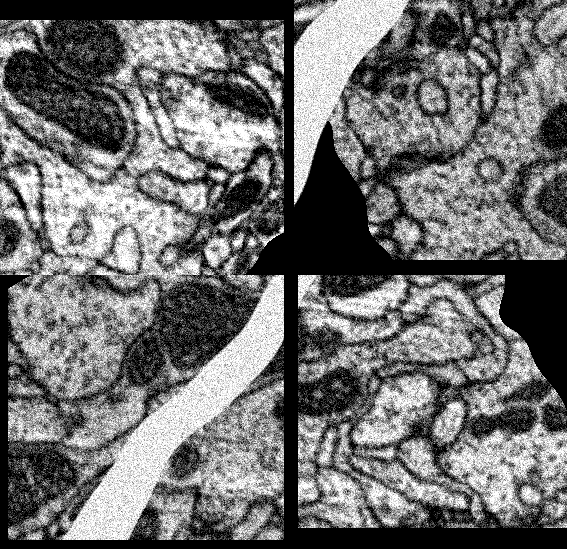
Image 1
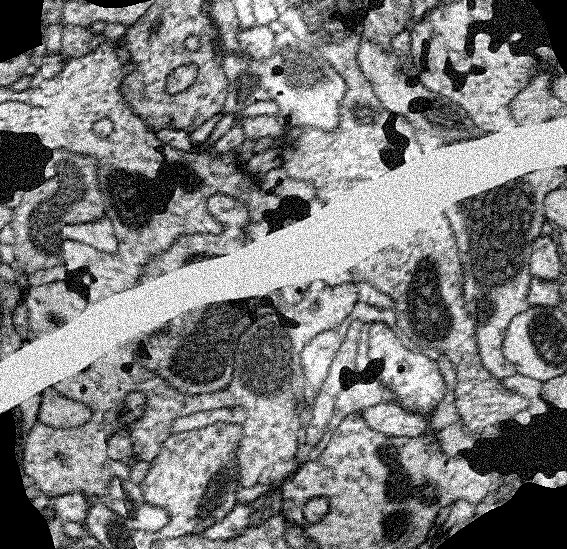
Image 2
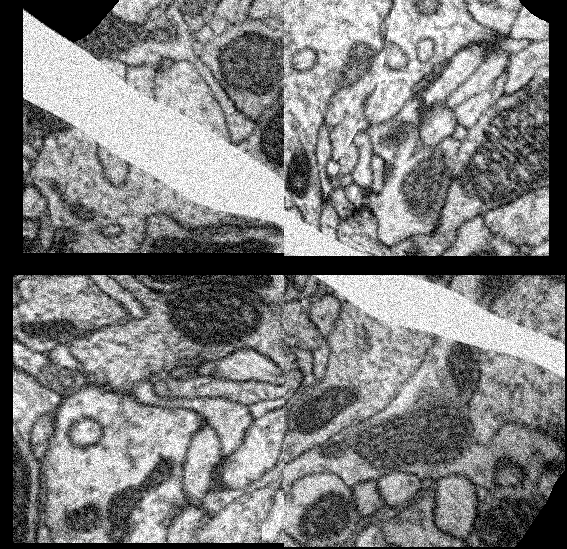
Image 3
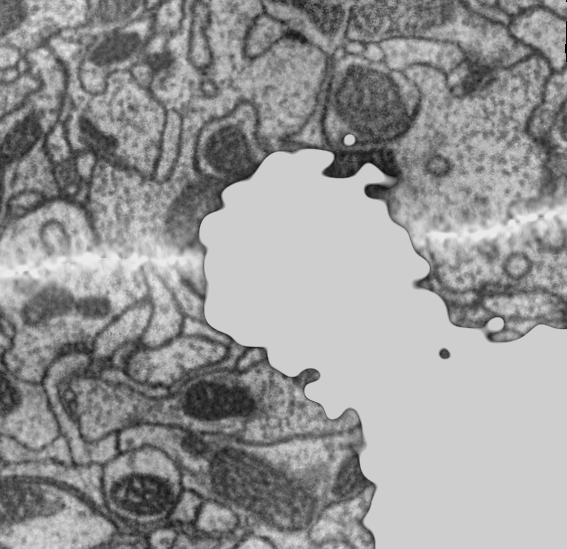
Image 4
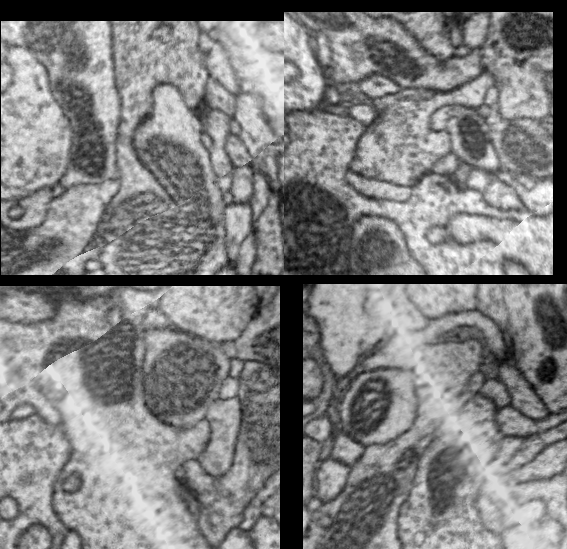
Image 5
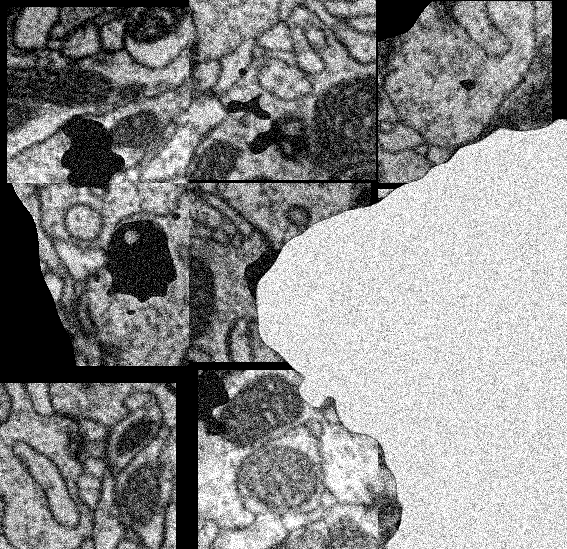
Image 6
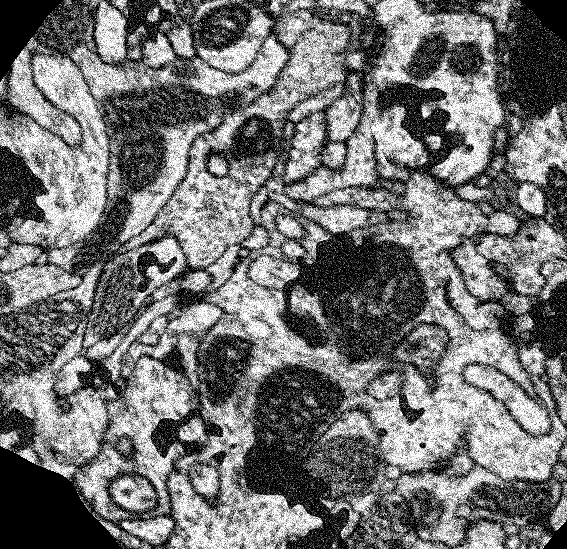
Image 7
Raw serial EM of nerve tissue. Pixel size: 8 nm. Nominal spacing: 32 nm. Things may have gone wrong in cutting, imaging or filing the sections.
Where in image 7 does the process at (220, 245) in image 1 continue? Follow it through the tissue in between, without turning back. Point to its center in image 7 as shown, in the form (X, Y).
(532, 360)

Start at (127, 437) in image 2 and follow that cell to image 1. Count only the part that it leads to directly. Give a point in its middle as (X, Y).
(191, 199)

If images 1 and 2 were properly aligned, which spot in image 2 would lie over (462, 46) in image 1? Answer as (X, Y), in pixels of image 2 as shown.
(222, 110)

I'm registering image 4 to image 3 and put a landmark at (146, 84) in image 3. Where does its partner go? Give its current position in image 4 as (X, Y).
(267, 36)

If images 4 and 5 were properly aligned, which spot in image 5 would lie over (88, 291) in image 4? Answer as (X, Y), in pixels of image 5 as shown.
(562, 367)

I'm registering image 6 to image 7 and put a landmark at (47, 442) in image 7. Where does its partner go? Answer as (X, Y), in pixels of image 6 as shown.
(380, 526)

